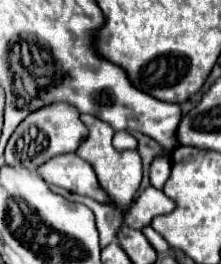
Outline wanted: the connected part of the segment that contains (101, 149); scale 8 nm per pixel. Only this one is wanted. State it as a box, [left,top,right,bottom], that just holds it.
[77,114,143,208]

